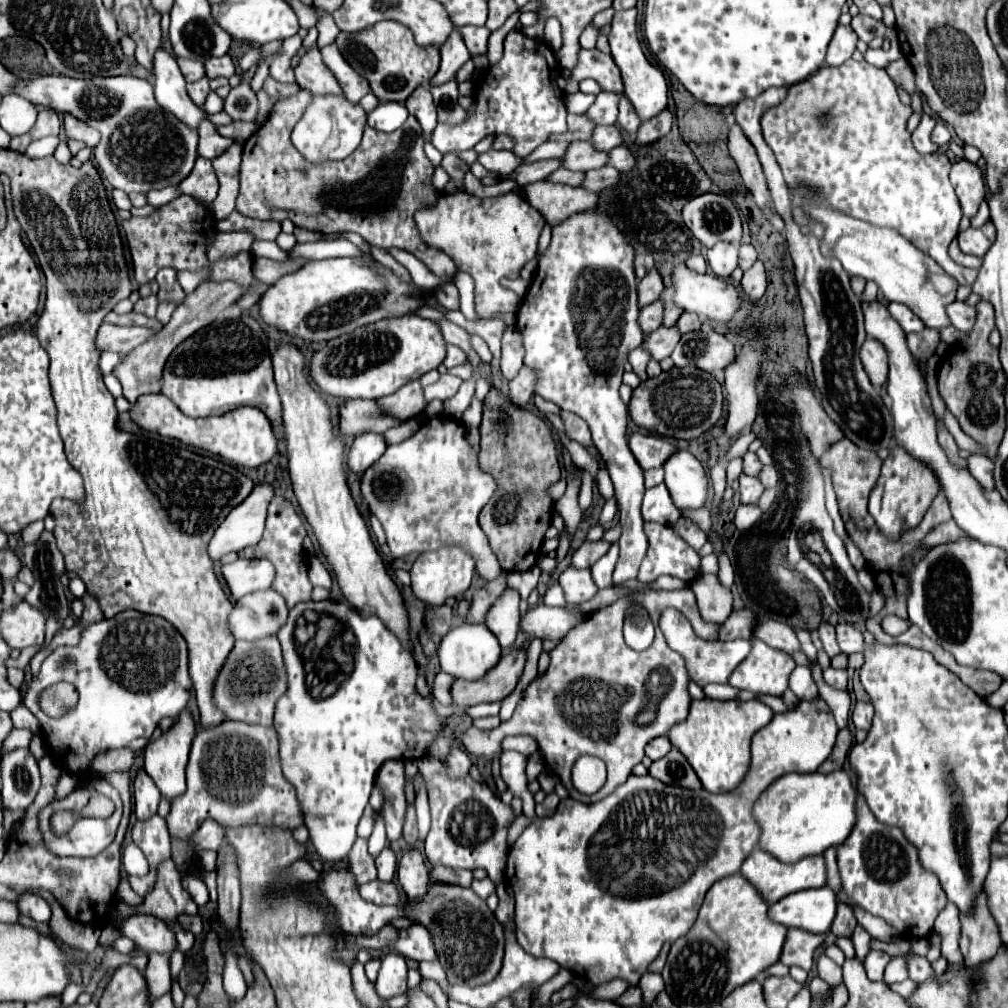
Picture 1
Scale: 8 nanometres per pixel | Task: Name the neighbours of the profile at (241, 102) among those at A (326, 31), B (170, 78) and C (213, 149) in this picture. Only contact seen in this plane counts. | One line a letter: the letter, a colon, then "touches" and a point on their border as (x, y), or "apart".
A: apart
B: touches (228, 114)
C: apart

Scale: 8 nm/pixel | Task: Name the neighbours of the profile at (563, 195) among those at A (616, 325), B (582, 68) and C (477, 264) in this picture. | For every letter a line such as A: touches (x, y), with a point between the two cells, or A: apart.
A: touches (572, 214)
B: apart
C: touches (533, 207)

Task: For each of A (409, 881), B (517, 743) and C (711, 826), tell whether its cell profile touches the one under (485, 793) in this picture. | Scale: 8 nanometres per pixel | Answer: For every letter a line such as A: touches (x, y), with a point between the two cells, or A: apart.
A: touches (426, 858)
B: apart
C: touches (506, 865)

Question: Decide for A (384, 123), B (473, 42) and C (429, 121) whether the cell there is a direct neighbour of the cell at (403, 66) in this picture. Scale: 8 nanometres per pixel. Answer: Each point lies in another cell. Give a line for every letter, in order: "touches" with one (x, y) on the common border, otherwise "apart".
A: touches (392, 101)
B: apart
C: touches (413, 91)

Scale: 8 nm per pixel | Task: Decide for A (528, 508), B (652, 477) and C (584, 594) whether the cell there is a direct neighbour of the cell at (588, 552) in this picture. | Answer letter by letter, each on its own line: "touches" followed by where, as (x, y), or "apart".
A: apart
B: apart
C: touches (580, 568)

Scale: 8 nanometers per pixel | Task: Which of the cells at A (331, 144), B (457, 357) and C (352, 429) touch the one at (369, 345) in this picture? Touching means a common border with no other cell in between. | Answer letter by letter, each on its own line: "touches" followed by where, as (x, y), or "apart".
A: apart
B: touches (444, 353)
C: touches (360, 398)

